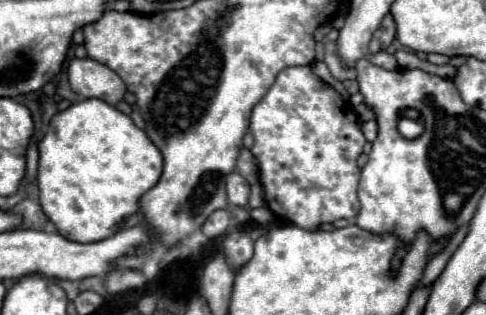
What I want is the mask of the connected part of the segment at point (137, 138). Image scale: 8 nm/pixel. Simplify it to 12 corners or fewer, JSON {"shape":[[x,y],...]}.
{"shape":[[102,99],[56,113],[42,211],[102,241],[138,211],[162,153]]}

